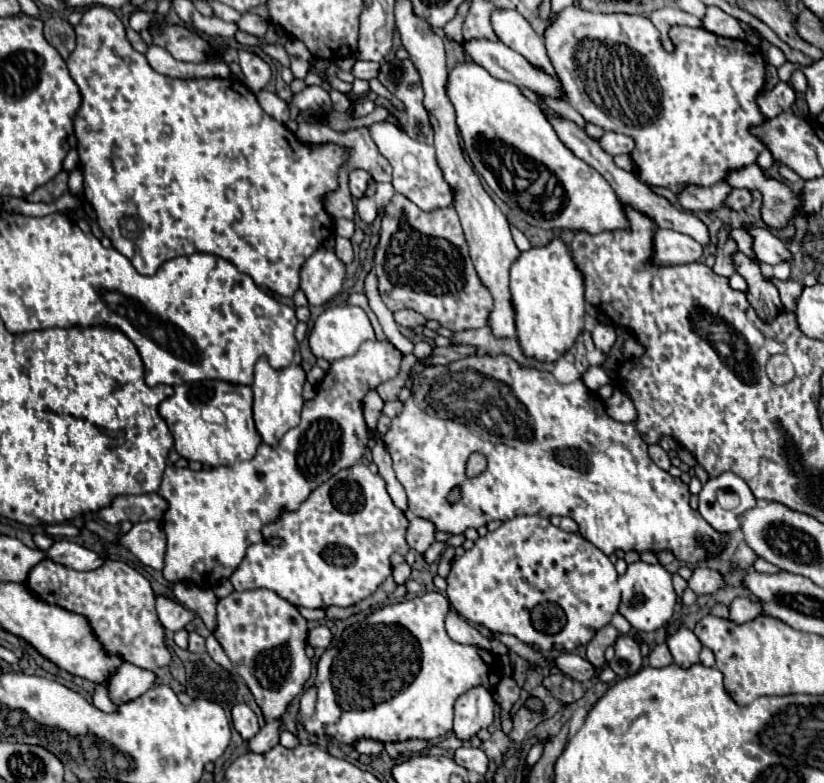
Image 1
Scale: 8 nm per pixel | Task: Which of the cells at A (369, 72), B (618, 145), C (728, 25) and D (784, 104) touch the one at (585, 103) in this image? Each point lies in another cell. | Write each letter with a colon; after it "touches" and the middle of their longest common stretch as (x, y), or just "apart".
A: apart
B: touches (624, 134)
C: touches (722, 36)
D: touches (759, 106)

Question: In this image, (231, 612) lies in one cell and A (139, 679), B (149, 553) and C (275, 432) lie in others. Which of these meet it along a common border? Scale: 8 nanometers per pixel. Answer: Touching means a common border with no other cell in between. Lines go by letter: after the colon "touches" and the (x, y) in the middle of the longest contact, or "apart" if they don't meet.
A: apart
B: apart
C: apart

